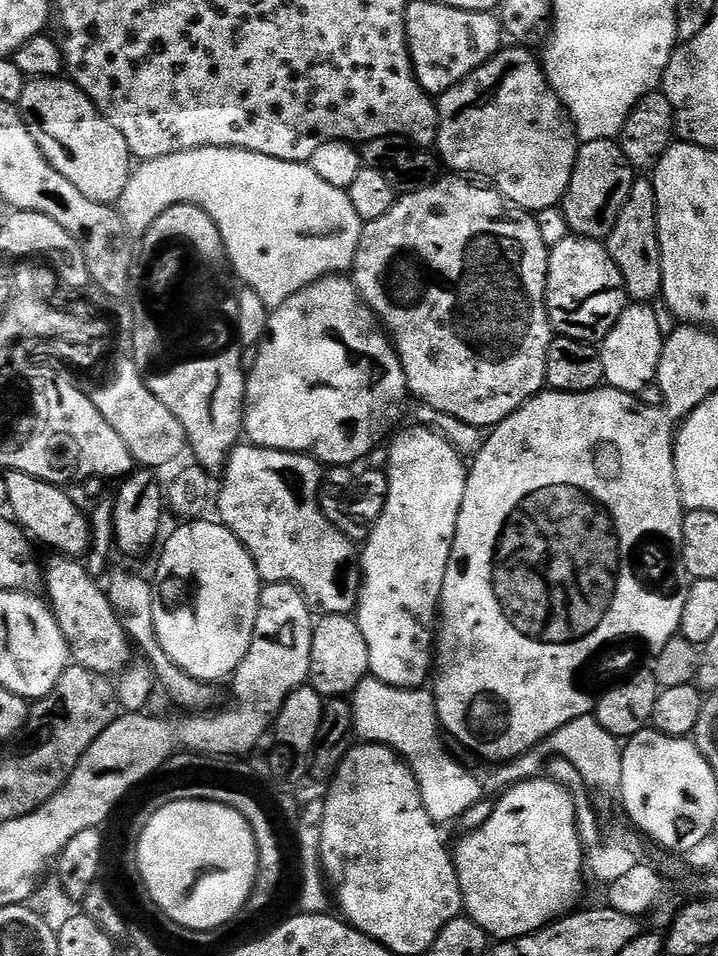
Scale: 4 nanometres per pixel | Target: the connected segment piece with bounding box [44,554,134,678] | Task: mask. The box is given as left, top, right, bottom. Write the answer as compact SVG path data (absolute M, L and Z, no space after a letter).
M59 554L51 558L52 560L48 564L46 562L44 566L44 590L48 592L47 599L56 613L56 620L60 623L68 648L72 651L75 667L94 670L94 674L102 674L109 678L115 677L133 663L134 645L129 639L128 632L123 629L119 614L108 601L107 591L97 579L90 576L87 567L81 561Z

